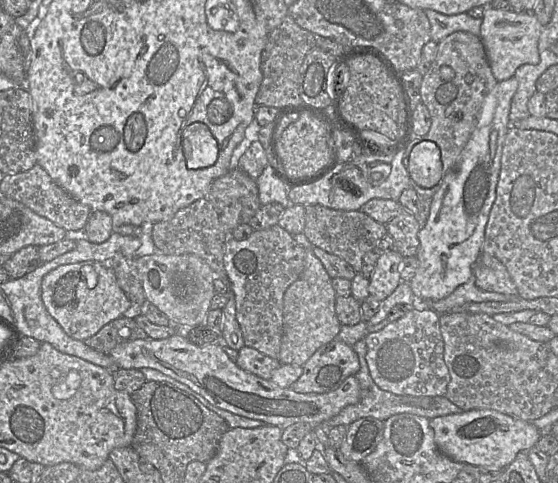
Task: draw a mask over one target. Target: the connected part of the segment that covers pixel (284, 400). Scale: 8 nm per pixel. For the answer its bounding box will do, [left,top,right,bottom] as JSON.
[109,330,360,429]

